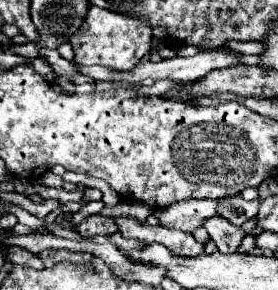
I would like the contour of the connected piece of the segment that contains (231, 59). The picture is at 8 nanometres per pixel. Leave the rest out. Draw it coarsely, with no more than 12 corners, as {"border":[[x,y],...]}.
{"border":[[223,48],[189,58],[137,64],[131,70],[81,68],[93,80],[193,82],[215,68],[237,64]]}

